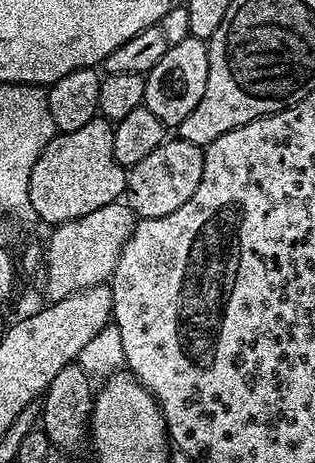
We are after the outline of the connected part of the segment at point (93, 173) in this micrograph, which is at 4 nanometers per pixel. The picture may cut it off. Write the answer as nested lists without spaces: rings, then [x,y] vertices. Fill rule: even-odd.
[[[96,118],[85,122],[81,130],[59,132],[49,142],[49,146],[41,150],[37,162],[33,162],[29,178],[29,200],[36,217],[40,216],[47,226],[64,224],[90,214],[92,210],[101,210],[101,206],[114,204],[126,193],[128,169],[122,168],[113,158],[114,133],[115,126],[112,121]]]

